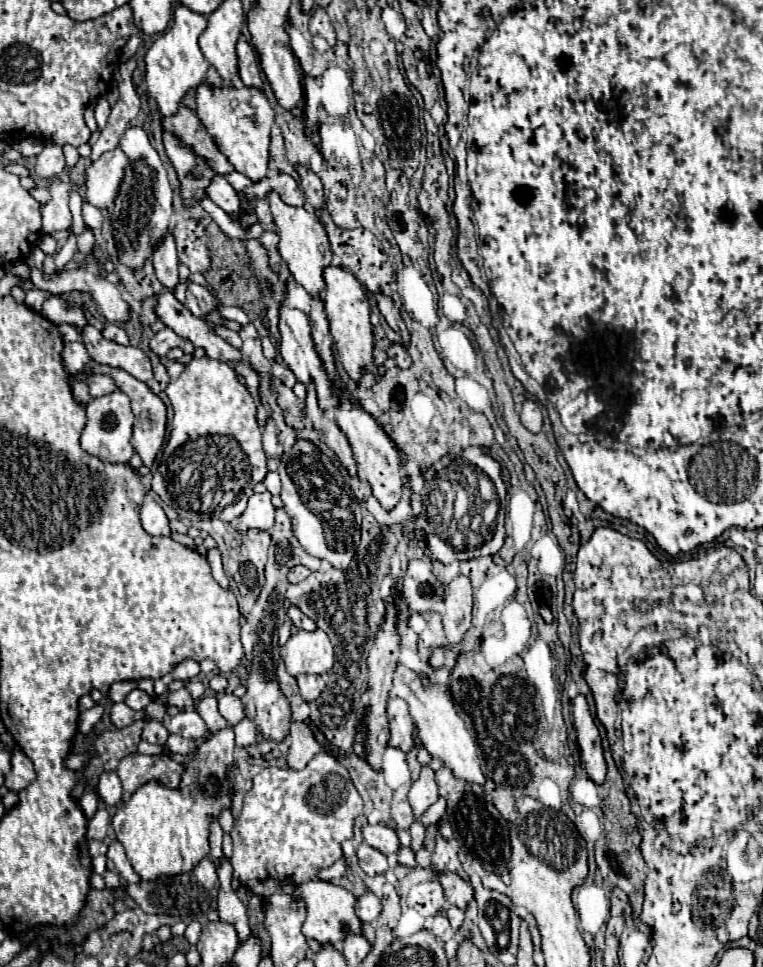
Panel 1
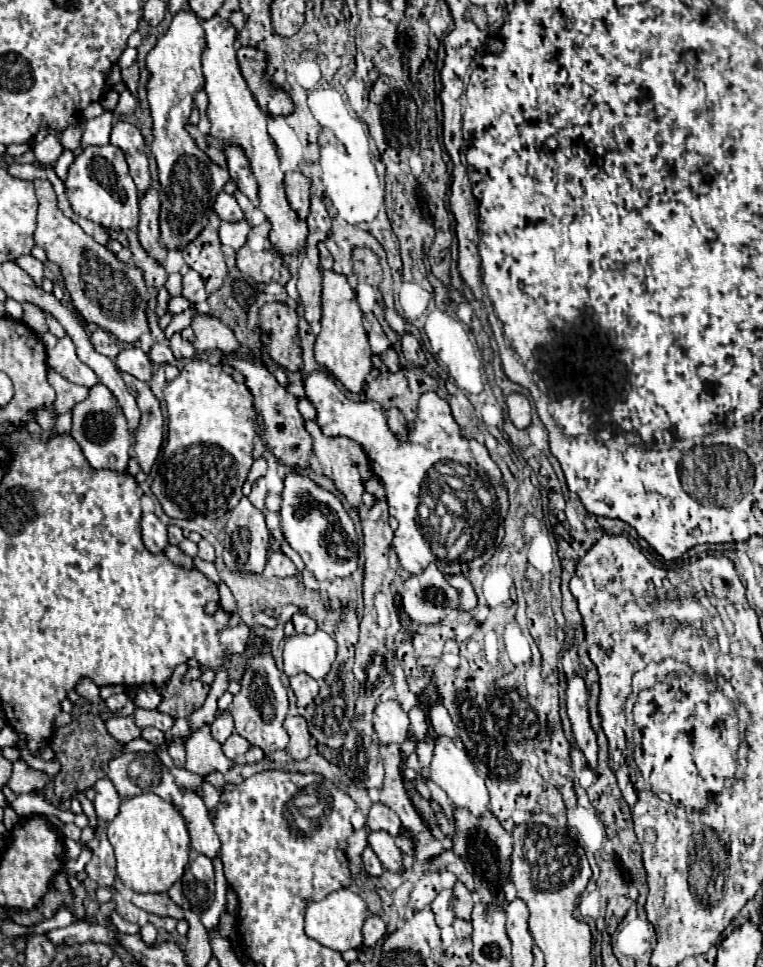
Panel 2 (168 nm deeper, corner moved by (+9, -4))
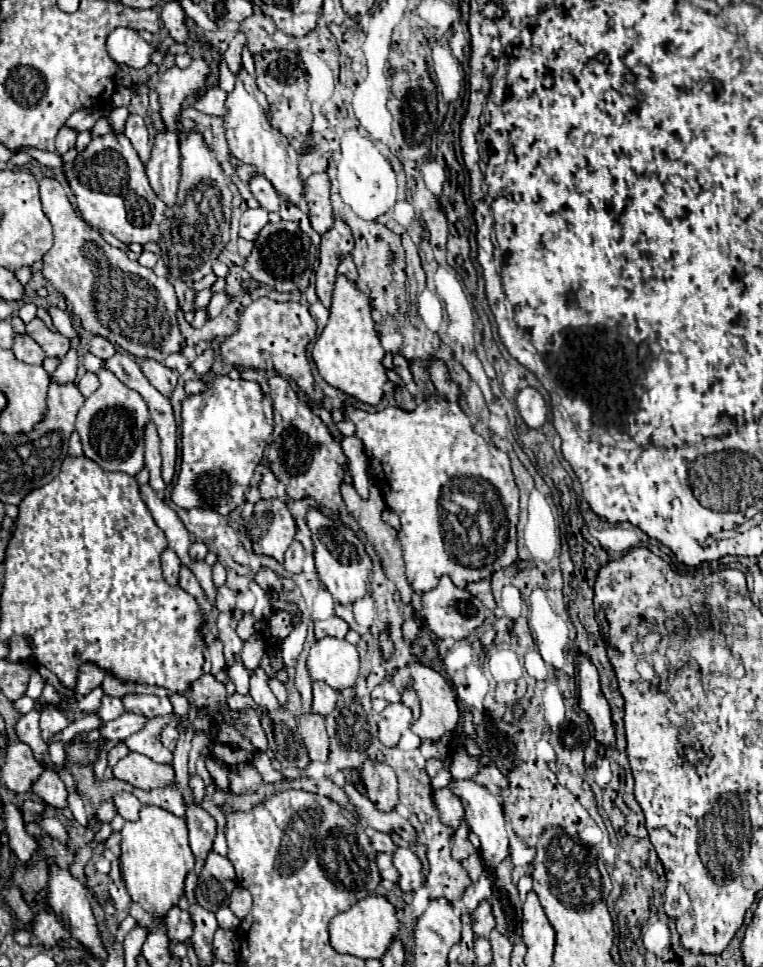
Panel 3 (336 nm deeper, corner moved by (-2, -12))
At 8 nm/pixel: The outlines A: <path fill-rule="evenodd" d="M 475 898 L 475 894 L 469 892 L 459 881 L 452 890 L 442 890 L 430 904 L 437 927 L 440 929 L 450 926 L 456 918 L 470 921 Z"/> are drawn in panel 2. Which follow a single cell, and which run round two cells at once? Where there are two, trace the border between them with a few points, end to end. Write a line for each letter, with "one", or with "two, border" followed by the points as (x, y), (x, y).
A: two, border (452, 890), (451, 905), (456, 917)

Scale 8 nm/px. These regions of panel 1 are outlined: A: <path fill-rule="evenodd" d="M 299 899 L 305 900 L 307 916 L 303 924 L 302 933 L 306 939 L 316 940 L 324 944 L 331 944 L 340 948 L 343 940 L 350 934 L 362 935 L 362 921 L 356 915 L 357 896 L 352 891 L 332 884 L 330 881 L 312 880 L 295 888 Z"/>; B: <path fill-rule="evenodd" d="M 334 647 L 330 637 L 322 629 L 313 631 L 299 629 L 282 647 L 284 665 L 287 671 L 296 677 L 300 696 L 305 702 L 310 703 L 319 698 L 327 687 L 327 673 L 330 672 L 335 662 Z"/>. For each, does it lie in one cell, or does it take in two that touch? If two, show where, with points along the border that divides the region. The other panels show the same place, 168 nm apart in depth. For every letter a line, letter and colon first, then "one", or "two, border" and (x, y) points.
A: one
B: two, border (326, 676), (324, 674), (303, 672), (296, 677)

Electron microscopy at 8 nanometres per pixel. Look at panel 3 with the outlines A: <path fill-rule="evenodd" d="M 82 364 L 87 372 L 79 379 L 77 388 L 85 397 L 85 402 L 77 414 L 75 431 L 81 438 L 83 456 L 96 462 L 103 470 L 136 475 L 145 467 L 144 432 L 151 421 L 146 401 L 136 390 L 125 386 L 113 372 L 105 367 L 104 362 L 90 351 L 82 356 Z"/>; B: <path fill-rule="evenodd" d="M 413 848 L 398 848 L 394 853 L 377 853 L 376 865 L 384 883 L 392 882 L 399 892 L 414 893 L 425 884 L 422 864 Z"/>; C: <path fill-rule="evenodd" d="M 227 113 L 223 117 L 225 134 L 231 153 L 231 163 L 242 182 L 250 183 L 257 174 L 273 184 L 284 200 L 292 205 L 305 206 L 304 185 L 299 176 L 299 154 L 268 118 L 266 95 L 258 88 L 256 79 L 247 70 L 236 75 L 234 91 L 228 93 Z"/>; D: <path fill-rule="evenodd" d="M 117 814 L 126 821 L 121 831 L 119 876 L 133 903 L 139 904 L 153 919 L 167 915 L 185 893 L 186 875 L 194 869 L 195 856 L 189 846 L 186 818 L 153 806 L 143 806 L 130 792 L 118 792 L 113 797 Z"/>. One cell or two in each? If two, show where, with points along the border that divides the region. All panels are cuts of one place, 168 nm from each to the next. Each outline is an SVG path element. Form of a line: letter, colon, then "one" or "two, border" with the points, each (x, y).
A: two, border (87, 371), (91, 371), (97, 377), (99, 385), (85, 398)
B: two, border (393, 853), (392, 862), (398, 875), (395, 885)
C: two, border (231, 157), (235, 156), (241, 162), (250, 164), (258, 173)
D: two, border (143, 806), (138, 813), (137, 819), (126, 821)

